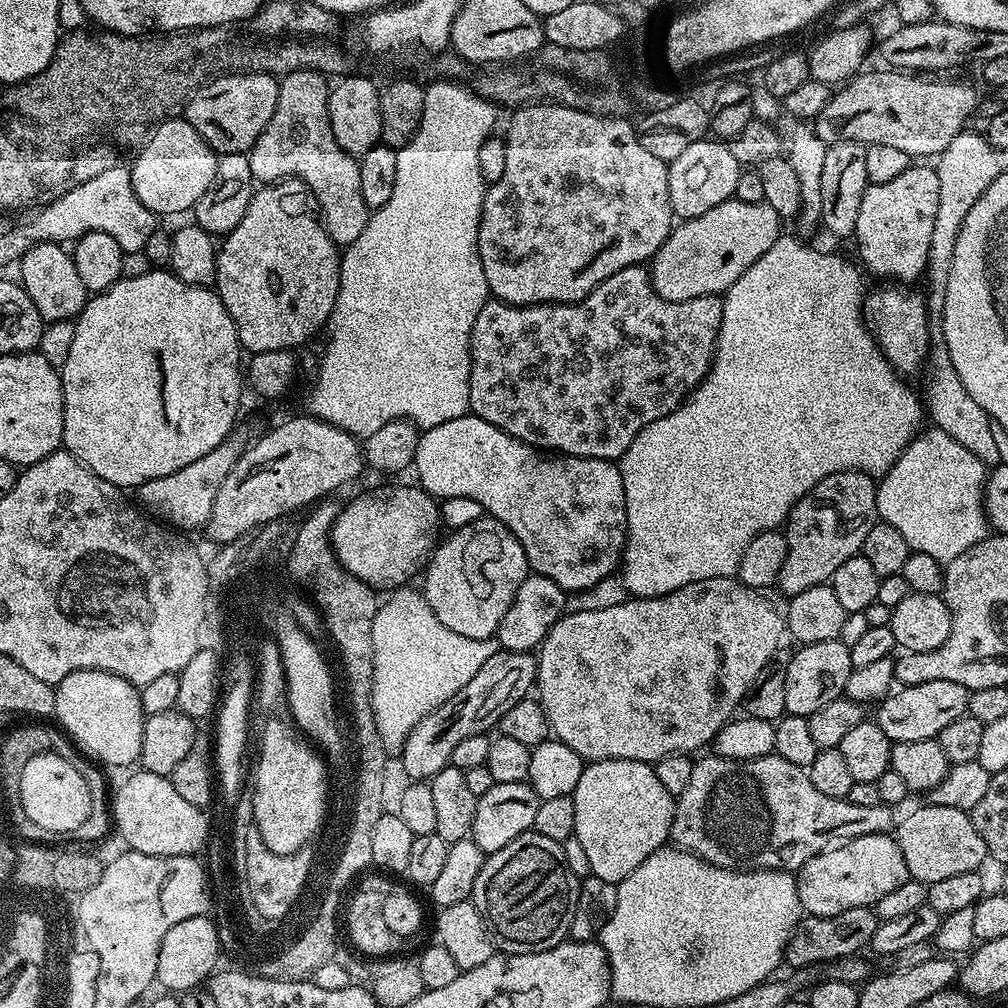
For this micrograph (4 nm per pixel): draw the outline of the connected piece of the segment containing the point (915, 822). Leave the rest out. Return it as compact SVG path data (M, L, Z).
M925 803L924 808L916 808L904 817L899 817L894 828L896 845L902 850L902 858L906 858L906 870L909 877L925 886L950 878L953 874L966 874L983 869L984 860L989 859L986 842L982 842L982 834L974 830L971 815L965 809L954 806L938 806Z

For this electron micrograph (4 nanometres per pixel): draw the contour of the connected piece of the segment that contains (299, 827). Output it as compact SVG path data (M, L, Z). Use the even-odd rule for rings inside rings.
M269 719L263 725L262 732L264 737L260 740L260 757L256 760L256 781L253 782L250 793L252 822L269 850L280 855L292 855L303 849L308 844L307 840L320 828L320 819L324 816L324 801L326 801L326 795L321 791L324 767L321 757L312 753L303 739L295 743L288 740L273 719Z

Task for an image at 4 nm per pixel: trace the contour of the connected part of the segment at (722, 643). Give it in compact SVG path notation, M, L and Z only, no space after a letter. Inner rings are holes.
M736 576L706 578L702 582L690 582L665 596L654 598L629 598L618 606L606 610L582 610L568 612L549 628L546 638L540 643L536 662L535 695L548 719L551 735L561 740L570 750L574 750L586 762L597 760L637 760L643 764L652 764L664 756L675 752L695 753L695 748L711 745L712 739L722 731L724 725L737 715L742 701L752 687L752 680L767 664L773 663L776 647L780 644L780 635L786 632L781 609L776 609L767 600L763 591L748 588Z

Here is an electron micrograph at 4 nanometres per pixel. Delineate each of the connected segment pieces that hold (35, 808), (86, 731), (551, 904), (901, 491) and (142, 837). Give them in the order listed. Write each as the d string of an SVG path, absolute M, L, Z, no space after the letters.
M56 750L38 754L22 767L20 800L31 822L59 834L79 833L80 827L90 815L90 790L82 774L78 774L78 770L74 770L67 758Z
M78 670L62 678L62 682L55 685L55 690L55 719L60 719L61 726L77 740L75 743L89 757L95 758L101 765L113 764L116 768L135 765L139 761L146 713L137 685L113 672Z
M530 831L502 846L502 850L487 853L471 901L488 927L493 949L517 956L565 943L579 889L580 880L566 866L563 843Z
M929 427L915 436L906 450L902 450L898 462L890 466L885 476L879 477L876 485L876 515L883 523L894 526L902 538L906 538L909 550L930 554L930 558L938 558L942 562L956 559L990 535L988 517L984 515L984 486L989 475L986 465L974 458L970 450L958 446L958 442L954 442L954 438L950 438L950 434L941 428Z
M136 770L136 773L121 786L115 789L110 800L110 816L114 821L114 828L120 831L120 836L125 840L127 847L133 852L142 854L154 854L155 856L196 856L199 848L203 849L209 843L208 820L205 809L193 806L186 802L174 790L171 779L166 776L159 776L153 772Z

